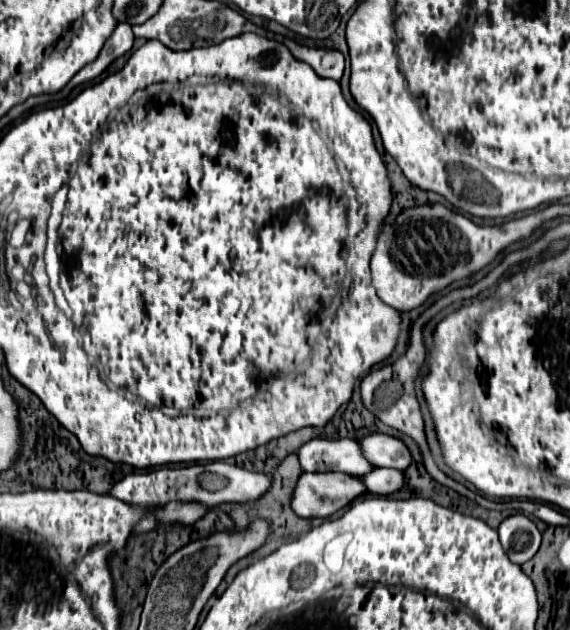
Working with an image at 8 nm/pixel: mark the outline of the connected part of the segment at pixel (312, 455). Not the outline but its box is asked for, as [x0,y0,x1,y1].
[298,438,374,476]

